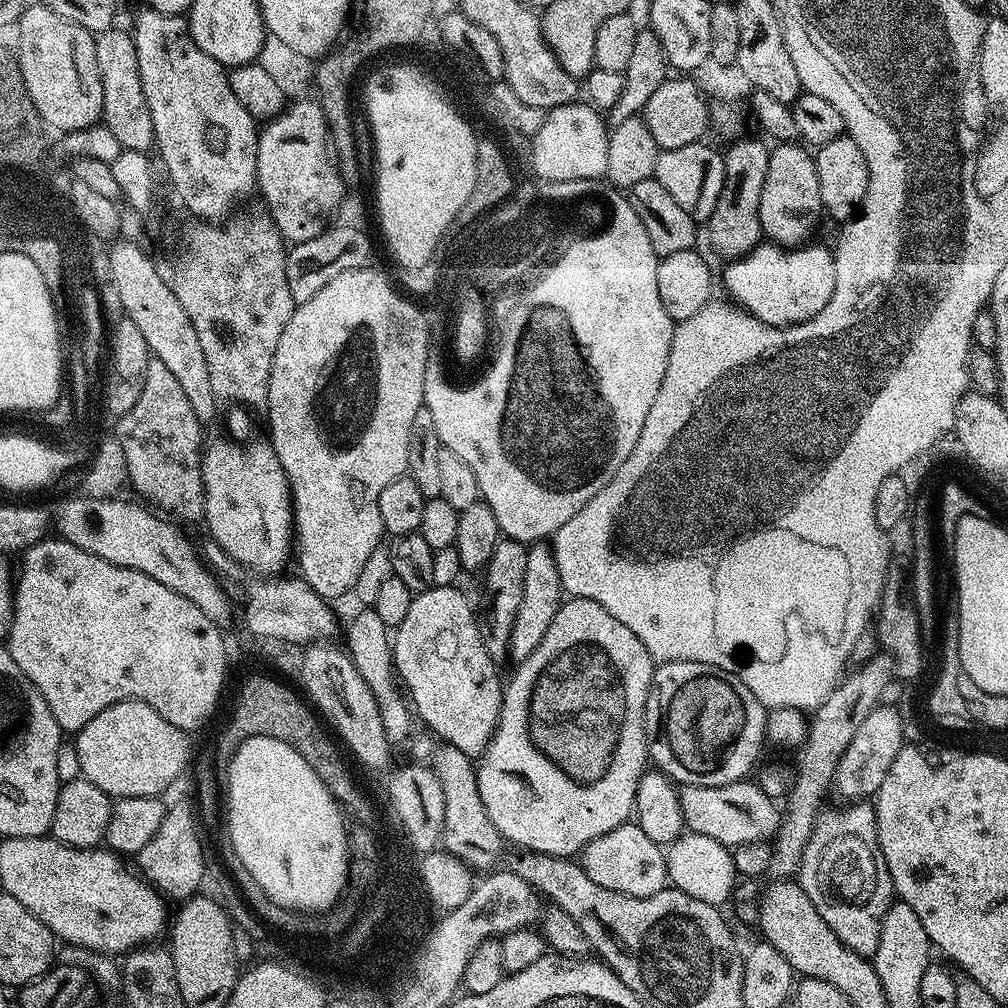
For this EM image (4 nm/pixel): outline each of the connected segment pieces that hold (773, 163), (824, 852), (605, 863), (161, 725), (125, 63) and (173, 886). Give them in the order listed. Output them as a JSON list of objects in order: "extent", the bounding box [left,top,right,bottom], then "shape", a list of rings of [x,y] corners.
[{"extent":[760,142,821,250],"shape":[[[780,142],[775,147],[769,151],[766,182],[762,182],[760,230],[765,241],[791,250],[813,239],[812,231],[821,216],[818,170],[807,147],[796,142]]]},{"extent":[798,803,894,958],"shape":[[[871,803],[856,804],[853,808],[844,808],[841,812],[830,813],[829,816],[821,815],[809,841],[806,842],[798,871],[798,882],[802,890],[806,890],[806,898],[814,902],[814,910],[818,910],[822,922],[826,922],[826,926],[849,951],[865,958],[875,957],[884,916],[894,903],[894,889],[888,864],[878,855],[877,845],[873,843],[877,838],[876,809]]]},{"extent":[578,822,669,896],"shape":[[[629,822],[621,828],[610,830],[590,841],[579,853],[578,862],[598,886],[621,892],[627,896],[653,896],[669,883],[665,849],[655,844],[653,837],[640,829],[639,824]]]},{"extent":[74,700,194,798],"shape":[[[123,700],[117,704],[111,704],[106,710],[102,710],[102,714],[90,718],[90,722],[86,722],[81,732],[75,733],[74,736],[81,777],[113,798],[163,797],[164,791],[183,774],[184,767],[187,769],[193,759],[194,748],[188,745],[188,740],[190,740],[189,733],[166,722],[166,718],[158,714],[158,710],[146,706],[146,702],[141,700]]]},{"extent":[94,26,156,153],"shape":[[[113,26],[107,28],[105,32],[95,33],[94,39],[96,41],[94,58],[98,58],[98,74],[102,78],[102,110],[104,111],[102,123],[113,131],[114,138],[118,138],[123,151],[151,153],[156,142],[154,118],[150,118],[150,106],[146,106],[146,94],[142,90],[142,78],[138,70],[138,58],[132,33],[128,30],[123,32],[119,26]]]},{"extent":[138,804,206,897],"shape":[[[176,804],[167,809],[162,818],[162,826],[154,838],[138,853],[138,860],[144,869],[143,875],[154,882],[161,893],[169,892],[172,896],[187,897],[201,887],[201,880],[206,869],[204,848],[200,845],[200,832],[196,829],[196,816],[188,804]]]}]

